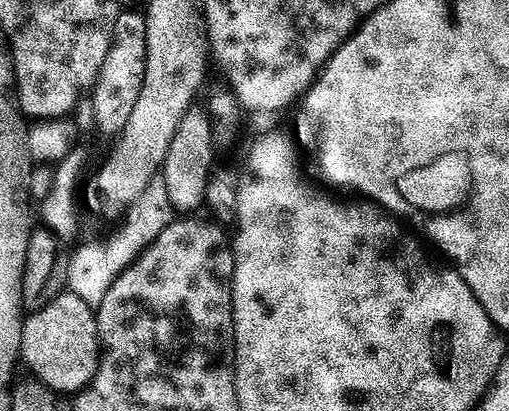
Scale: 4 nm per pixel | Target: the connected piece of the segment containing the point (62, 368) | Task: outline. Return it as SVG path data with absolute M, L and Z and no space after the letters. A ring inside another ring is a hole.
M69 289L63 290L52 301L40 309L29 312L22 320L20 333L20 359L25 370L45 387L59 393L77 393L90 383L98 368L100 348L98 345L98 320L93 306L84 302Z

